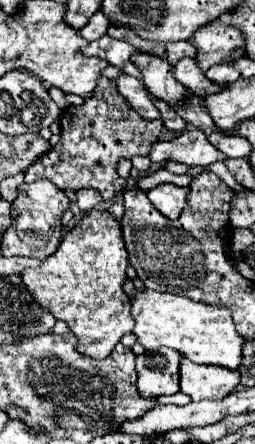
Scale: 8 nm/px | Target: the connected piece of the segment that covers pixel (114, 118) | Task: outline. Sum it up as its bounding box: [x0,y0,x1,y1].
[26,77,162,201]

